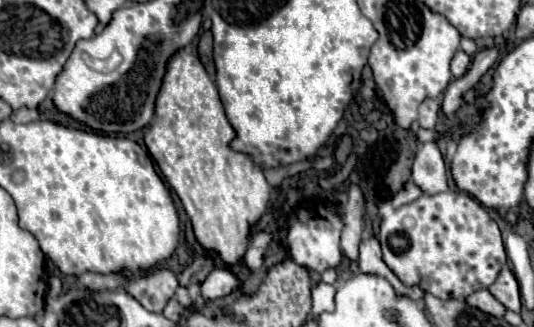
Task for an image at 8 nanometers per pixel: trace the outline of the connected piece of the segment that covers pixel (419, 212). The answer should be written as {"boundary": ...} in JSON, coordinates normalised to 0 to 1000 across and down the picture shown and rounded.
{"boundary":[[[869,584],[790,596],[760,633],[745,633],[738,657],[715,676],[708,731],[719,774],[719,804],[749,847],[749,859],[760,872],[783,872],[820,914],[873,914],[888,890],[918,878],[951,798],[929,676],[888,602]]]}

